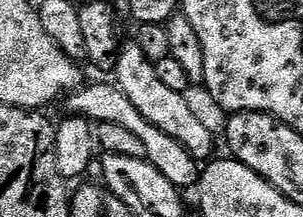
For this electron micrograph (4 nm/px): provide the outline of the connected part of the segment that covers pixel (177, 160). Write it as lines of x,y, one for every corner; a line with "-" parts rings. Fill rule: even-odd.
110,81
107,82
99,82
96,86
87,84
76,90
75,93
66,95
66,113
88,119
95,124
100,122
117,124
120,128
126,128
128,132
133,132
133,136
138,136
141,144
145,144
147,161
153,164
153,168
157,168
157,172
161,172
161,176
165,176
165,180
169,180
169,184
173,184
181,192
187,192
190,186
192,189
198,183
201,173
200,159
191,155
189,148
185,148
185,144
173,140
173,136
169,136
168,133
161,132
161,128
157,128
157,124
149,124
149,120
145,120
145,116
141,116
141,112
137,112
137,108
133,108
129,96
125,96
125,92
121,92
118,86

